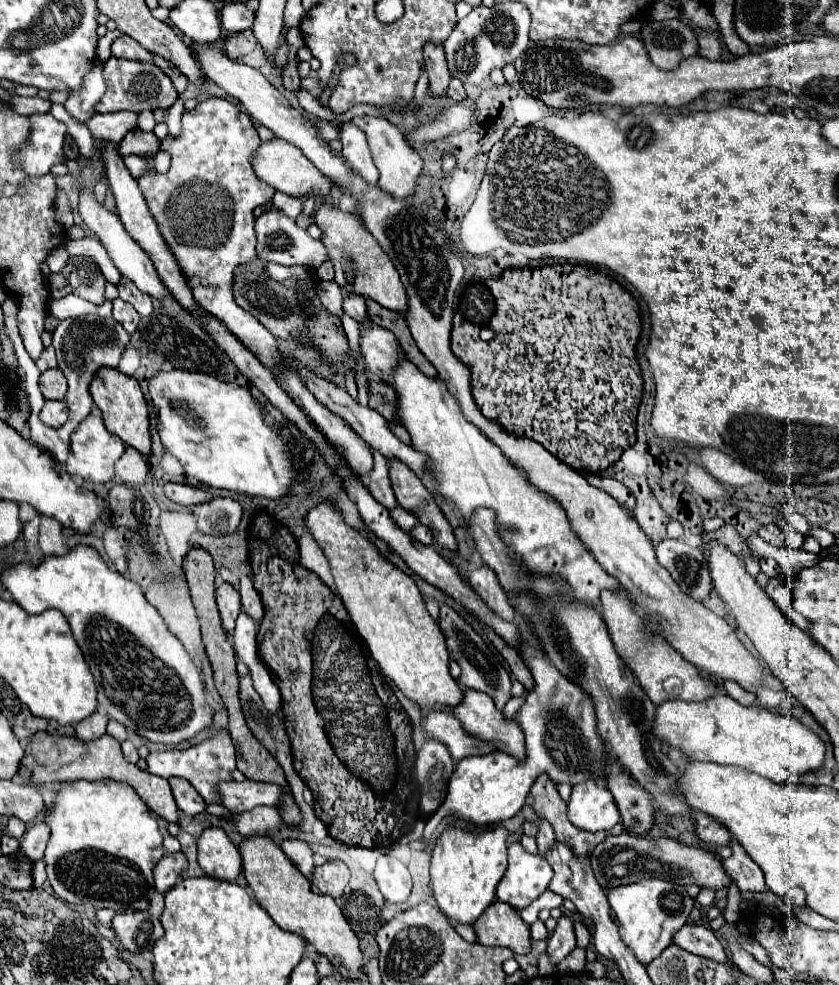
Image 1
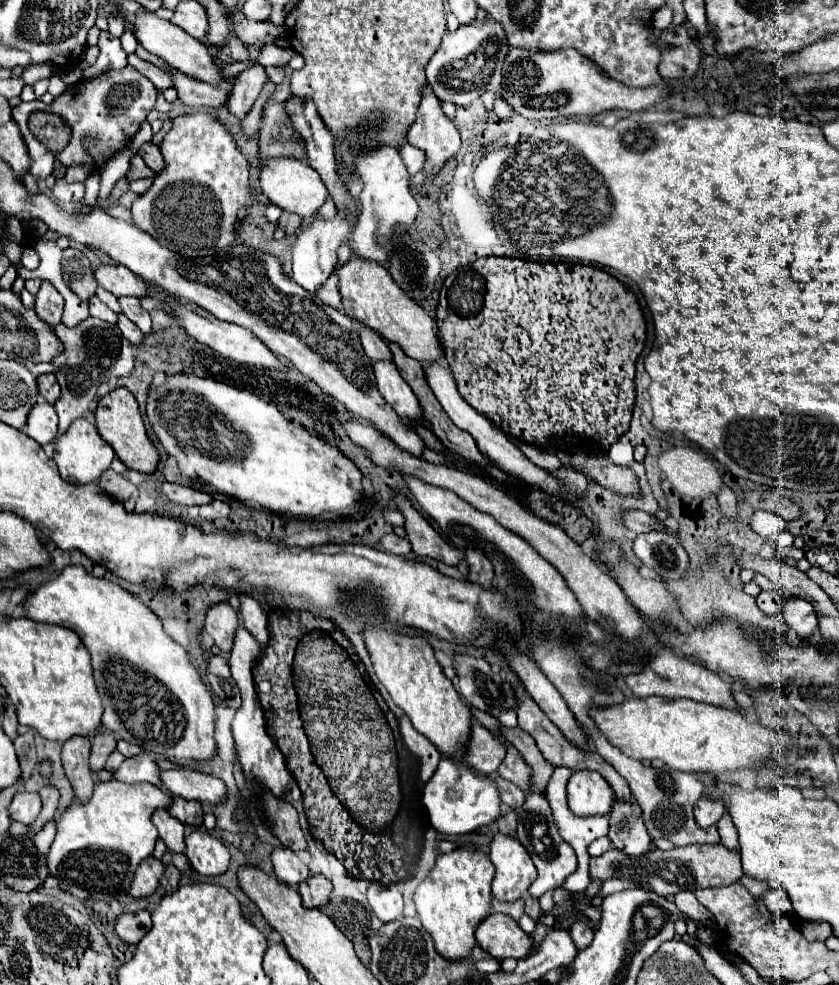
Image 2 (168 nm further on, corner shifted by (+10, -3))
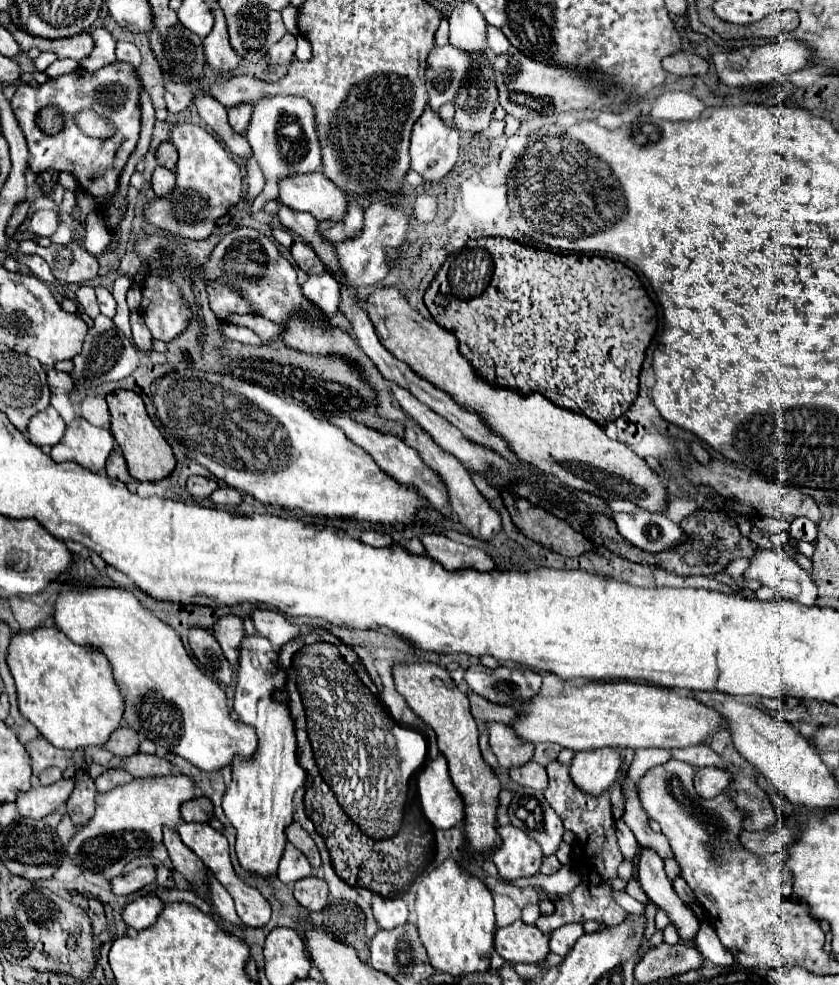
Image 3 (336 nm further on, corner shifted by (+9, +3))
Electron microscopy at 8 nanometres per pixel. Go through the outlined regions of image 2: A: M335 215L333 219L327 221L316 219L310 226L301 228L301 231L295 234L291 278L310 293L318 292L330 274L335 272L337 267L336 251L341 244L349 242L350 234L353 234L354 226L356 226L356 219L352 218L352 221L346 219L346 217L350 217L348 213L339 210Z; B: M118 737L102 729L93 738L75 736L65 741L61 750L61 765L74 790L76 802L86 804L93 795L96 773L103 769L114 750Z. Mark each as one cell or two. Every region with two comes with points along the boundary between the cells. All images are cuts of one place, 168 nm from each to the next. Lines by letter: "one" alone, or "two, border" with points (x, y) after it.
A: one
B: two, border (91, 738), (88, 762), (89, 769), (94, 775)

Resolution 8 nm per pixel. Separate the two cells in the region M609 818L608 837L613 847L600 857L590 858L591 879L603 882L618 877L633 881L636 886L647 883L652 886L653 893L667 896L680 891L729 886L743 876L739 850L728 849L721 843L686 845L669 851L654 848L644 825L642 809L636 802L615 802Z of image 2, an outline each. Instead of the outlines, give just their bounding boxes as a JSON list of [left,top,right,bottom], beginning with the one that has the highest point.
[[608,802,653,857],[590,844,743,896]]

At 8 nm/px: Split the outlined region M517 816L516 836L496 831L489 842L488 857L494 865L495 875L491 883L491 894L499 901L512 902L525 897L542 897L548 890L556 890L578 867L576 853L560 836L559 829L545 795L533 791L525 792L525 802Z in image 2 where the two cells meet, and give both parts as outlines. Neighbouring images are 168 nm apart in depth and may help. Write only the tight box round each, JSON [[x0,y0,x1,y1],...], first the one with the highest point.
[[515,791,577,898],[488,831,537,902]]

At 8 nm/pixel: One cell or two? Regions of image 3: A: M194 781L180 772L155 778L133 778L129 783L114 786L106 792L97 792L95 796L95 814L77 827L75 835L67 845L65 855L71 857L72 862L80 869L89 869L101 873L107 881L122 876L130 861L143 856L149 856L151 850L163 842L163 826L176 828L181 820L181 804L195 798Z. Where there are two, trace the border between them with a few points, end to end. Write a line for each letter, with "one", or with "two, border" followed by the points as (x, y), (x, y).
A: one

